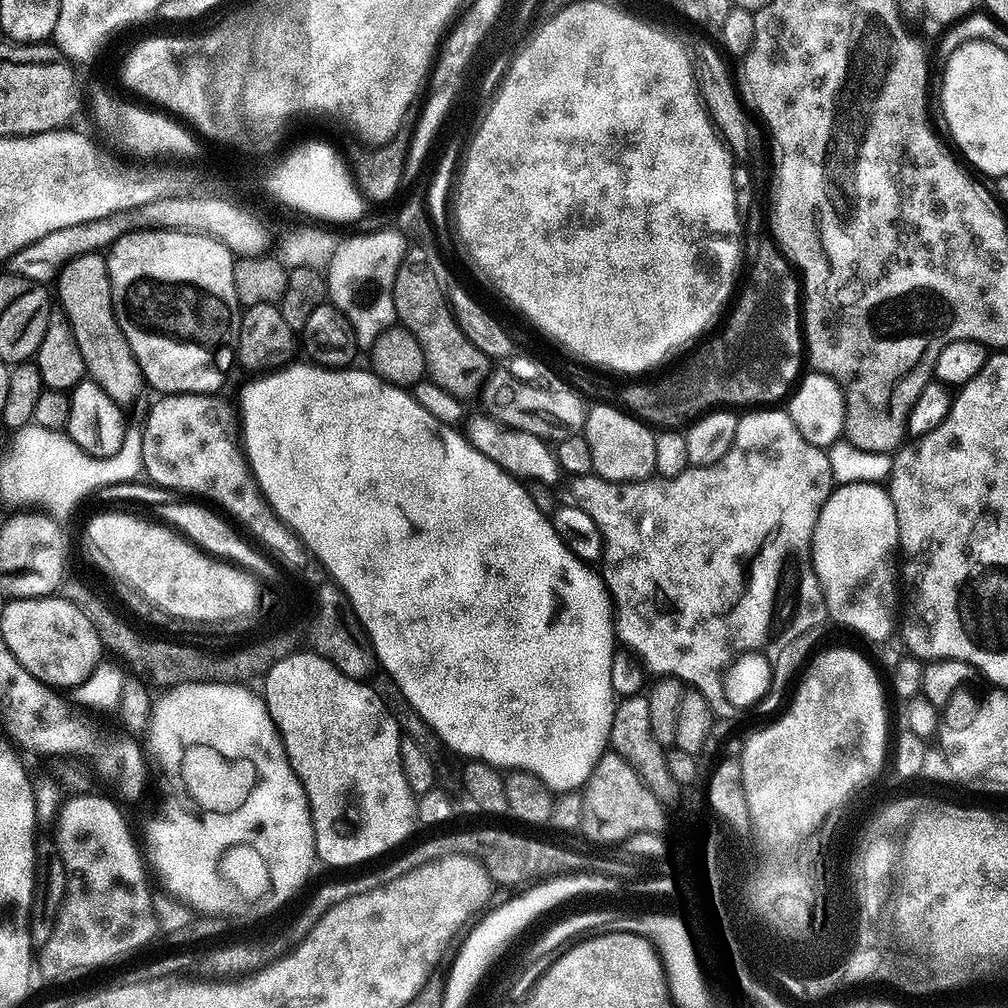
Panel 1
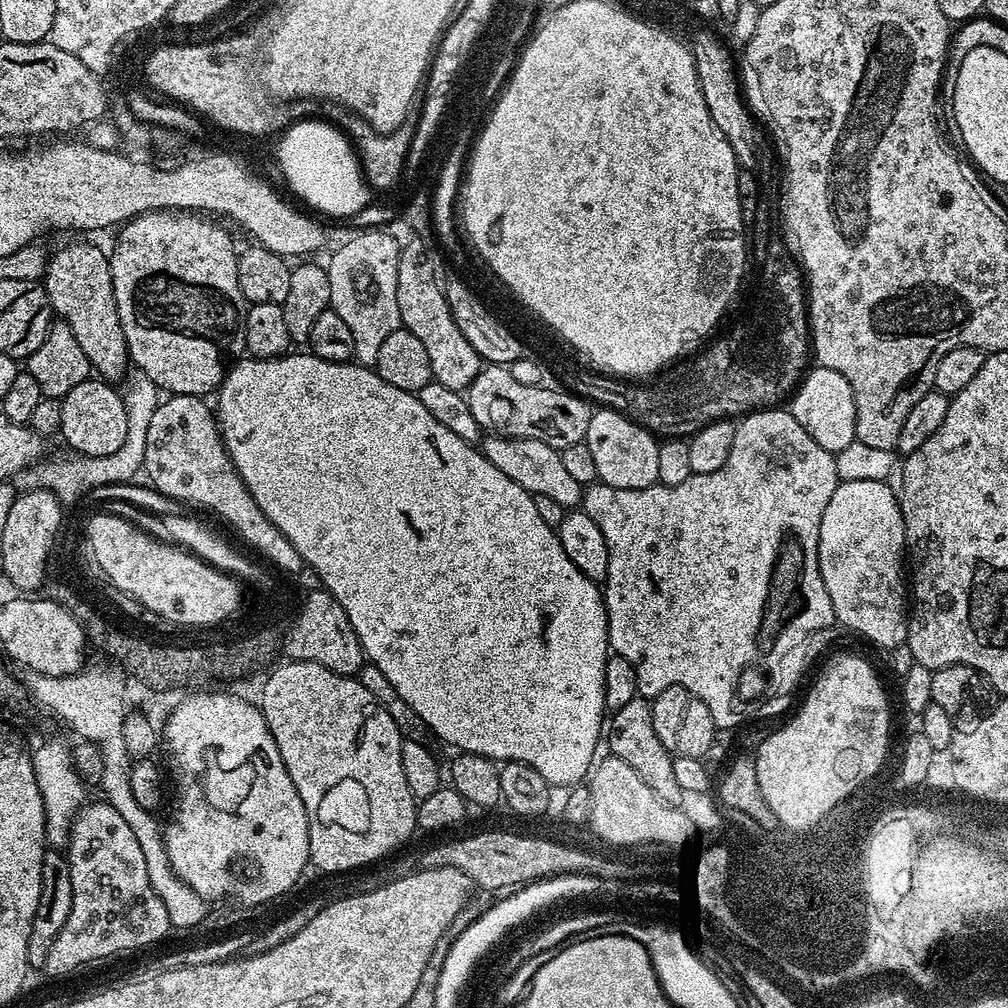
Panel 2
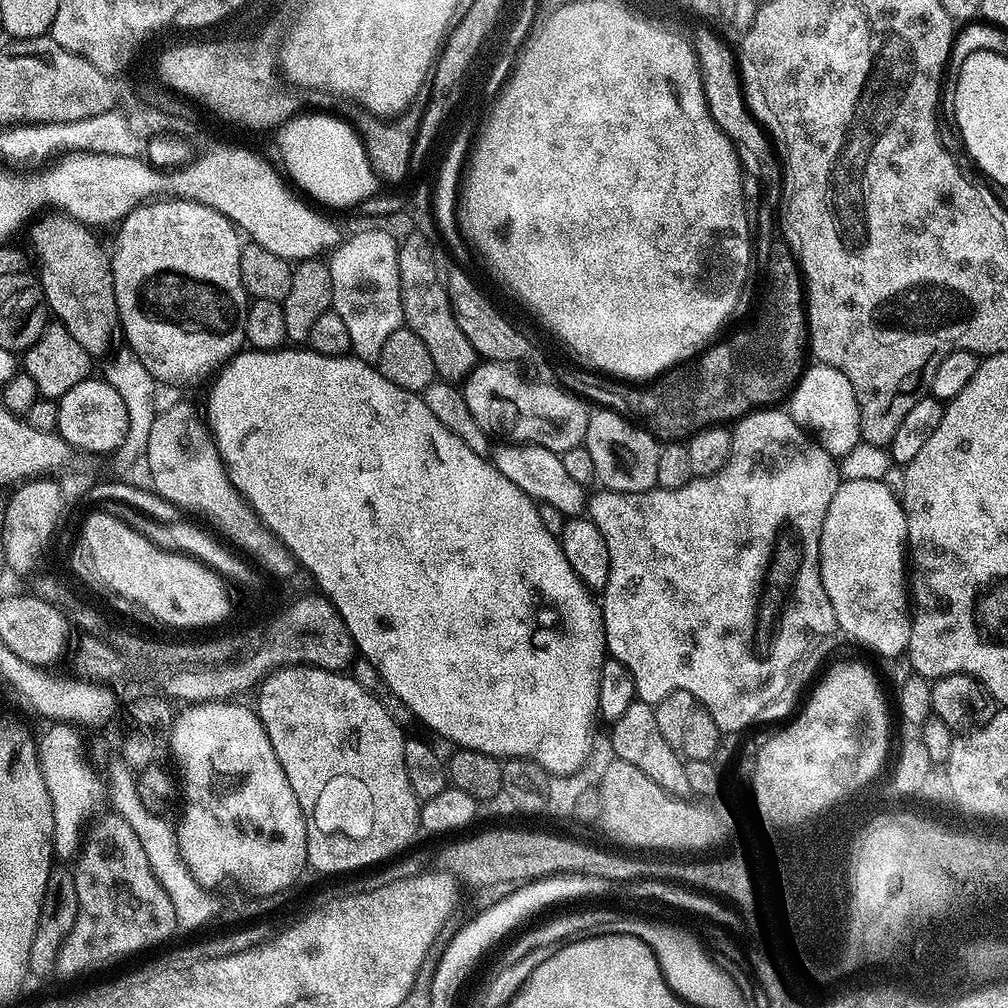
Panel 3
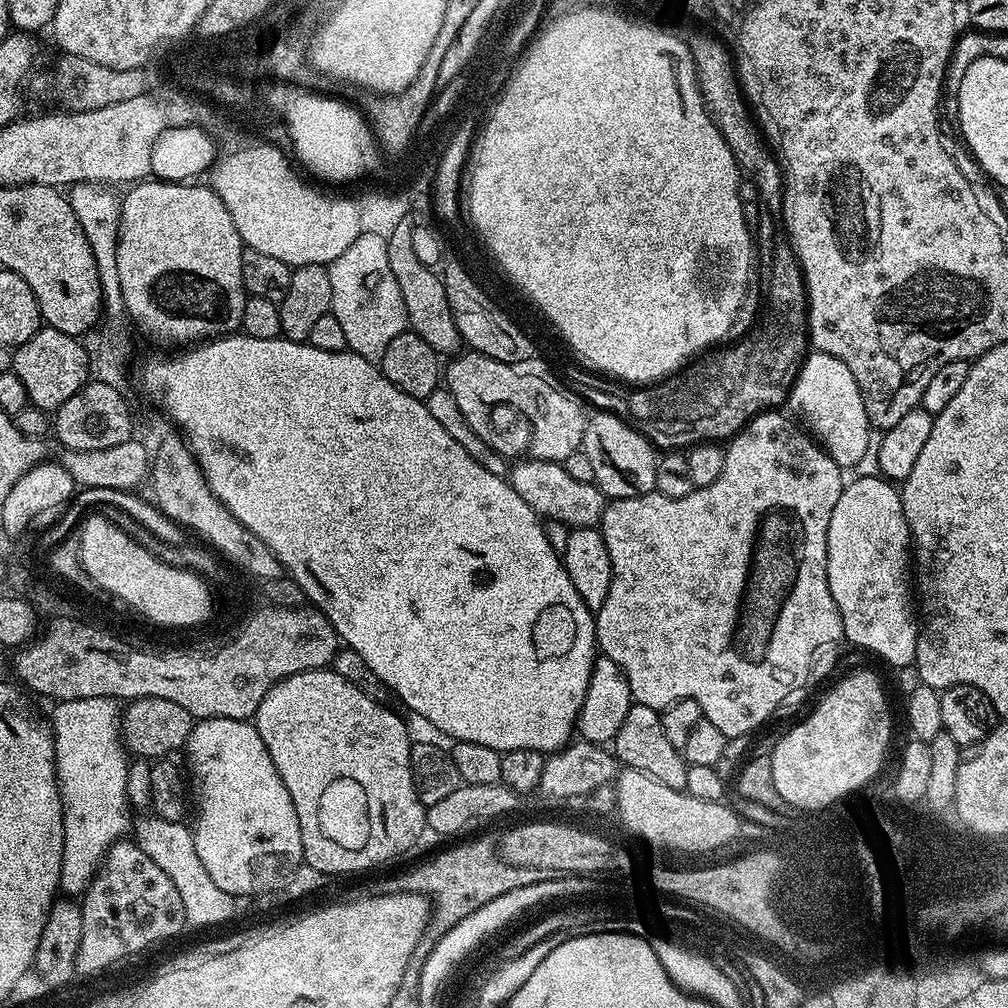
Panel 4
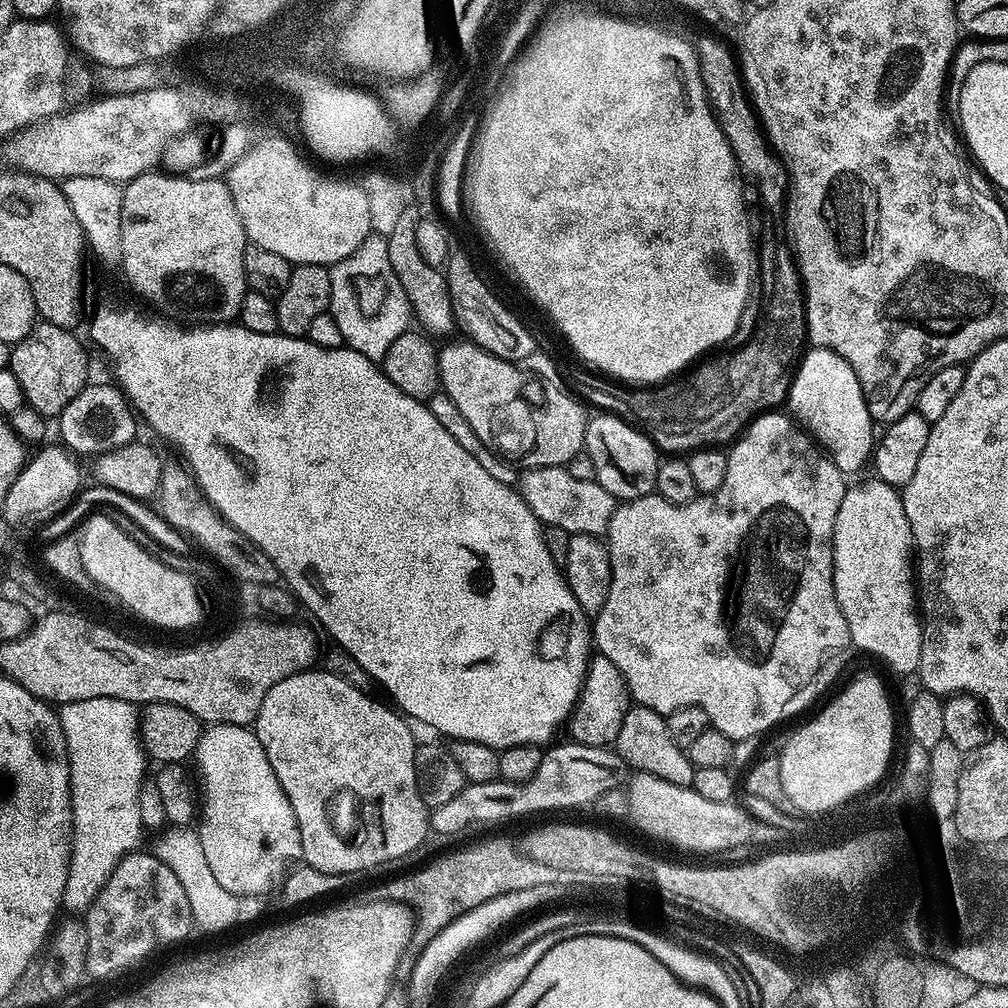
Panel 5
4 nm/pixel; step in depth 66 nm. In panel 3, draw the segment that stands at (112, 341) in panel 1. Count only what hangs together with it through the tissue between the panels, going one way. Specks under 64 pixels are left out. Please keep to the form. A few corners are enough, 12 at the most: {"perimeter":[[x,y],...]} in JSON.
{"perimeter":[[60,210],[31,225],[49,313],[93,358],[118,328],[109,253]]}

